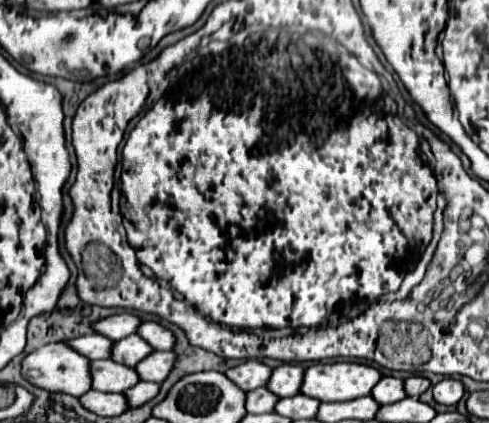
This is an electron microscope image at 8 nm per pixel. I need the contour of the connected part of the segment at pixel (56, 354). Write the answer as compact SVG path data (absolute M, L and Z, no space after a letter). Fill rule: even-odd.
M66 342L46 344L32 354L28 354L22 362L22 374L36 386L46 388L48 392L66 392L72 396L82 396L90 390L90 360L80 352L74 352Z

